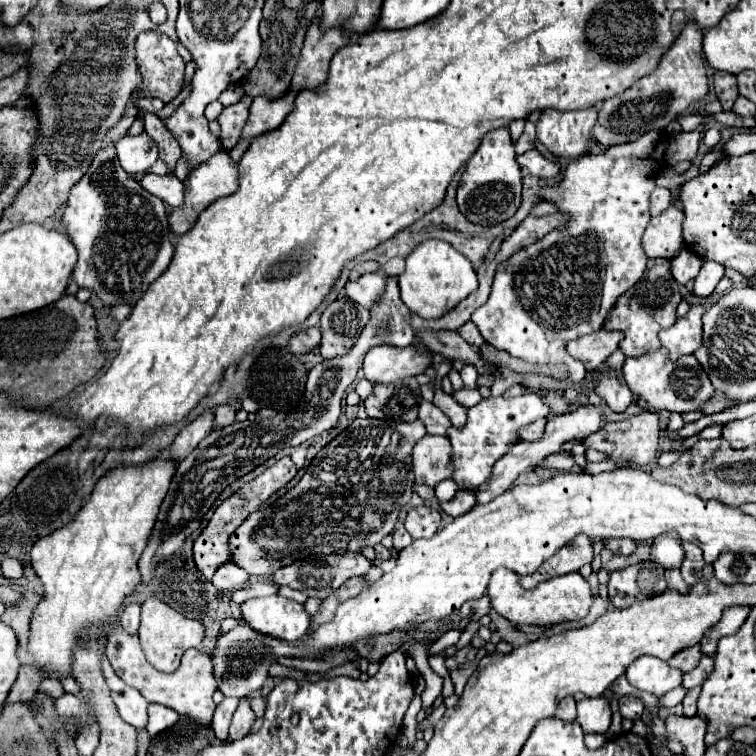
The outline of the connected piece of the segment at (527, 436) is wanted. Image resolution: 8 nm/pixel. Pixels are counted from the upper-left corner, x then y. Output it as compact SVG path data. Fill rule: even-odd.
M546 419L534 421L530 427L520 429L520 437L522 437L524 441L536 441L536 439L542 437L542 433L544 433L544 425L546 425Z

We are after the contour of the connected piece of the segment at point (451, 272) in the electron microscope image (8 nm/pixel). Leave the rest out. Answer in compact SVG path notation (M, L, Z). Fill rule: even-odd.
M428 239L418 243L406 257L406 271L398 277L398 285L400 297L412 313L424 319L438 319L454 309L464 297L474 293L478 289L478 279L472 263L460 251L446 241Z

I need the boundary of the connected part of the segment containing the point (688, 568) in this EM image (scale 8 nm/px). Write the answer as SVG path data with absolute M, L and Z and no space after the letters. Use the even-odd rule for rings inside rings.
M684 541L682 545L684 545L686 557L684 557L684 561L682 561L680 571L682 571L684 581L686 581L688 585L694 585L696 581L700 581L700 573L702 573L702 567L704 567L704 559L702 559L700 549L698 549L694 543Z

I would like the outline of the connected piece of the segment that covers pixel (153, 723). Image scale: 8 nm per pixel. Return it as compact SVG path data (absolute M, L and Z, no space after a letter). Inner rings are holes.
M152 703L148 707L148 715L150 715L150 719L148 719L148 727L146 729L148 729L148 733L152 737L156 737L164 729L176 725L176 721L178 721L178 713L174 709L168 709L168 707L156 705L156 703Z

